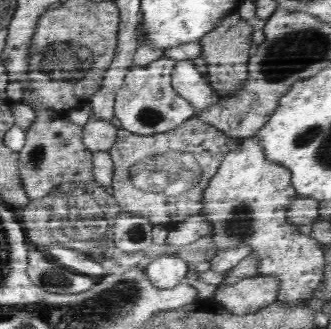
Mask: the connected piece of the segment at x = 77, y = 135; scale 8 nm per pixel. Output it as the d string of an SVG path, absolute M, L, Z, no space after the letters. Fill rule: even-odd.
M29 107L35 110L35 121L31 121L29 129L25 129L25 145L17 152L19 178L29 199L41 199L61 183L94 182L92 152L82 142L83 128L56 110Z

